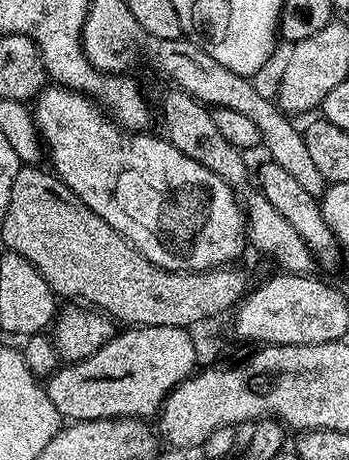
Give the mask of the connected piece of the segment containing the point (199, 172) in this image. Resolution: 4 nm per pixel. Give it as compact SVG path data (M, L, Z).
M56 83L50 84L37 94L31 112L33 120L36 122L37 132L40 133L40 139L43 142L44 148L47 150L47 157L53 160L53 165L51 164L52 172L61 178L61 182L92 213L99 215L99 219L103 219L111 228L119 231L119 235L127 238L152 265L169 269L172 273L202 273L208 269L220 269L228 266L230 263L236 262L233 260L244 249L247 249L247 222L243 212L242 202L239 200L238 194L235 192L233 186L227 184L219 175L215 175L215 171L211 171L207 167L195 163L195 159L183 155L183 151L179 151L179 147L172 145L164 136L158 135L158 137L152 137L152 132L149 131L137 132L122 129L96 100L86 97L84 93L77 93L74 89L63 89Z

